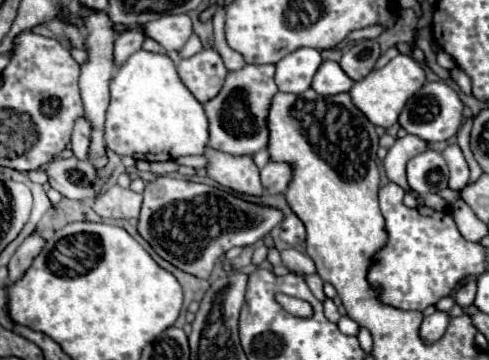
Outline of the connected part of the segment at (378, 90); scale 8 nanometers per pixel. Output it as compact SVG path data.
M397 55L395 59L391 59L383 69L371 71L363 81L357 81L353 85L353 89L349 91L353 103L363 111L363 115L373 123L373 125L381 125L381 127L391 127L397 123L397 117L401 113L401 109L405 107L407 99L411 95L415 95L423 83L427 81L423 67L409 55Z

